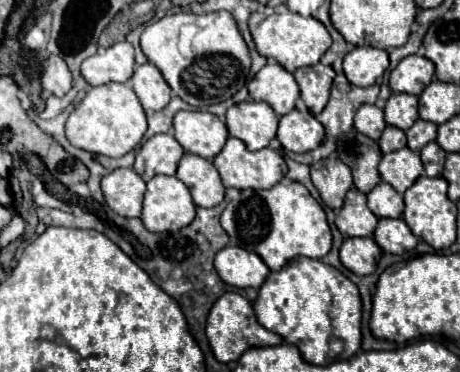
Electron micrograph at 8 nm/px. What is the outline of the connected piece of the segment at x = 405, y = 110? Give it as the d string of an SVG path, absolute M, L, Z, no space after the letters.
M395 92L395 94L391 94L391 98L387 100L387 106L385 106L385 122L389 126L409 130L415 124L415 120L419 118L417 106L419 106L417 96Z

